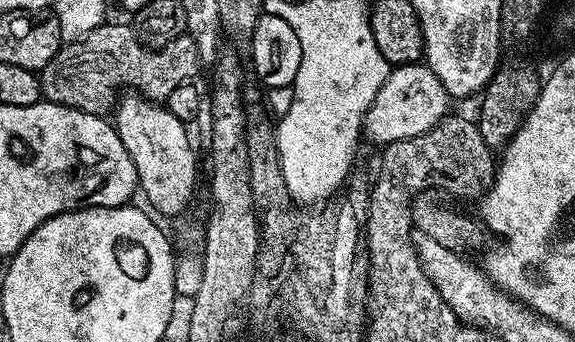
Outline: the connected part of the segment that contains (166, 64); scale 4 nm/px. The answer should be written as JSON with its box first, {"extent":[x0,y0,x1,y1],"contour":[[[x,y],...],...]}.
{"extent":[39,22,201,116],"contour":[[[105,22],[97,26],[92,33],[80,40],[65,43],[46,67],[39,69],[40,94],[47,103],[61,104],[89,112],[95,116],[104,116],[114,108],[114,97],[121,90],[131,90],[149,102],[167,101],[170,90],[183,88],[196,71],[201,71],[200,55],[192,37],[185,34],[174,38],[174,42],[166,42],[164,48],[146,48],[136,37],[136,29],[131,23],[111,24]]]}

